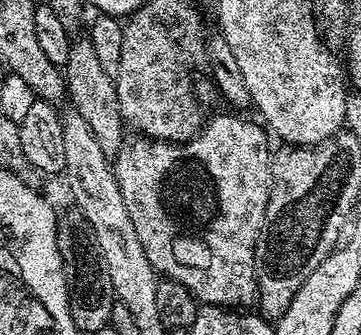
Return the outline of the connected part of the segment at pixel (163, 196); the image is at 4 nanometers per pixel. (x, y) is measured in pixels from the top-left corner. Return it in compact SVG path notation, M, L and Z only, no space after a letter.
M239 113L220 114L217 118L207 119L206 125L194 138L187 142L157 142L143 136L133 137L125 141L111 163L112 172L116 175L116 184L122 194L122 200L128 214L132 217L134 232L138 234L138 240L146 254L146 260L157 275L165 279L182 284L192 293L197 303L210 306L222 306L225 308L248 308L256 302L256 273L254 272L254 248L260 235L260 229L264 226L266 216L266 204L270 196L270 184L272 183L272 160L270 149L268 150L268 138L263 125L255 126L252 122L243 122Z

